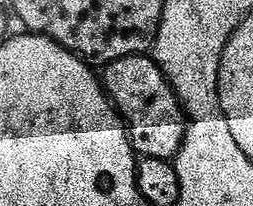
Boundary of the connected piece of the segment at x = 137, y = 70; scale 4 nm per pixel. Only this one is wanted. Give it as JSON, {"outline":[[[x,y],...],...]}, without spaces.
{"outline":[[[149,55],[125,57],[105,65],[100,79],[105,87],[110,103],[118,110],[118,115],[130,133],[130,143],[139,157],[160,158],[173,161],[182,148],[186,137],[186,113],[178,103],[178,95],[160,66]]]}

